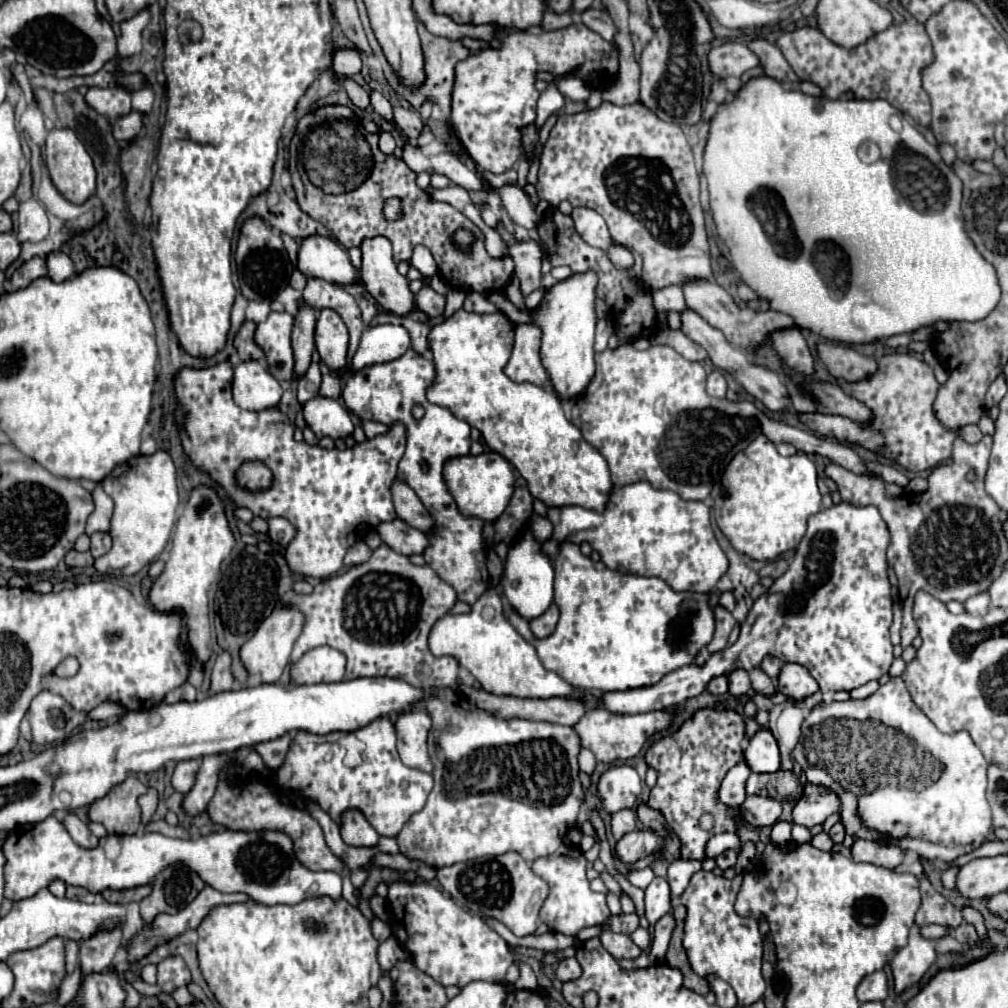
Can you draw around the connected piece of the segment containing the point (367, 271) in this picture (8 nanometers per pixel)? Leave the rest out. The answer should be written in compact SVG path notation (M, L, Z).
M374 236L374 238L364 238L362 240L362 282L366 290L372 294L372 298L380 304L380 308L406 316L408 312L414 310L414 294L408 288L406 276L400 276L396 270L396 262L392 260L392 244L386 236Z

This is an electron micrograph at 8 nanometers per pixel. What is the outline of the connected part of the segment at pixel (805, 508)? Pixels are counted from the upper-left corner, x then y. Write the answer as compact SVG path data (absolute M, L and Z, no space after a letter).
M762 434L746 450L738 452L730 460L710 496L714 498L714 518L724 536L738 552L748 554L754 560L774 560L782 552L796 548L806 532L808 518L822 506L822 496L816 486L816 468L812 460L808 460L808 456L802 452L786 458L780 456L776 452L776 446Z

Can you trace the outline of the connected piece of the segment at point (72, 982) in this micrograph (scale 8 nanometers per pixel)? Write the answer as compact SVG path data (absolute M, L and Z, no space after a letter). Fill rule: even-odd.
M80 964L76 966L76 970L70 974L70 976L66 976L64 978L64 982L62 982L62 988L60 988L60 994L58 994L58 1004L66 1004L66 1002L70 1002L70 998L76 994L76 990L78 990L78 986L80 986Z

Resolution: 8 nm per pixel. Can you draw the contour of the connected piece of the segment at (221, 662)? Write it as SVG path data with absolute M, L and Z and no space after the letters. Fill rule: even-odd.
M220 652L218 658L216 658L216 664L212 668L212 686L210 690L216 694L216 692L226 692L226 690L232 690L234 686L234 676L232 676L232 670L230 670L230 664L232 664L232 658L228 652Z

